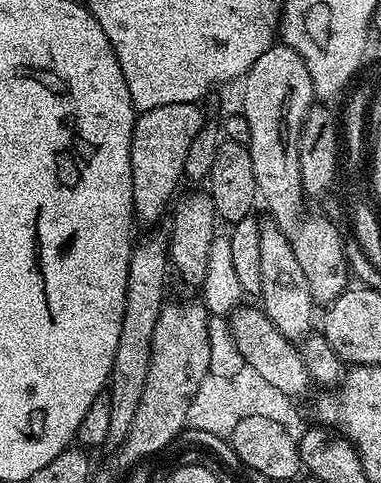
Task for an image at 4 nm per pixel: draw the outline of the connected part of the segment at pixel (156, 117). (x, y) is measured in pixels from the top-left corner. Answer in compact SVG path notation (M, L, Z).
M177 102L143 111L135 118L130 160L134 213L139 224L154 223L165 211L167 214L175 198L174 190L177 189L178 182L183 182L184 179L184 157L188 157L188 149L196 138L196 133L200 133L200 129L208 122L207 116L202 116L200 108L198 103Z

